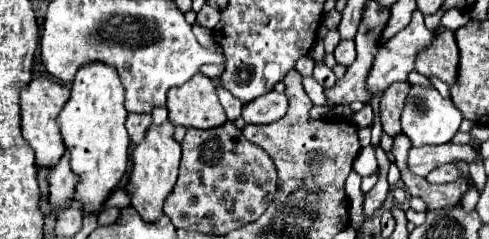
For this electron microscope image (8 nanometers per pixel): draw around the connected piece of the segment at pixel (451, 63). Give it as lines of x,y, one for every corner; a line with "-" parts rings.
438,26
436,30
438,30
438,36
434,44
418,52
416,70
424,76
436,76
448,86
452,86
458,74
458,46
452,30
444,26

